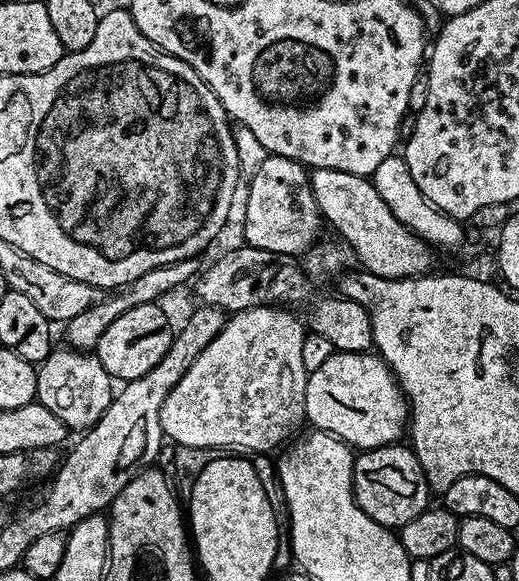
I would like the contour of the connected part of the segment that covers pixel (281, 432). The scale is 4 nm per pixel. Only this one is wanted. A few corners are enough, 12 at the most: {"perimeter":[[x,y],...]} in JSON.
{"perimeter":[[234,314],[161,407],[176,446],[263,455],[305,421],[305,325]]}

